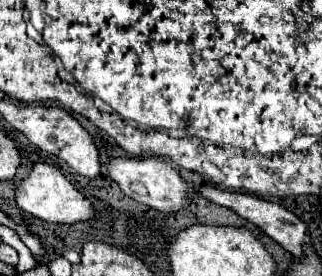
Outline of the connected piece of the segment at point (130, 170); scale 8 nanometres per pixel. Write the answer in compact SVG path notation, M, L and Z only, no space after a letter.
M111 158L107 170L109 170L109 176L113 178L113 182L119 184L123 194L127 194L129 198L133 198L149 208L155 208L159 212L177 212L187 204L185 194L191 192L191 188L173 170L173 166L167 164L165 160L159 160L159 158Z

